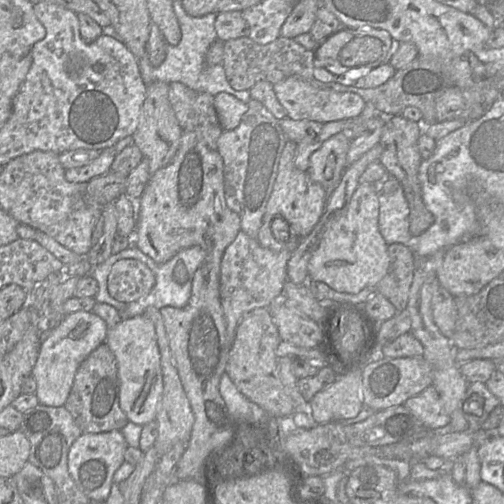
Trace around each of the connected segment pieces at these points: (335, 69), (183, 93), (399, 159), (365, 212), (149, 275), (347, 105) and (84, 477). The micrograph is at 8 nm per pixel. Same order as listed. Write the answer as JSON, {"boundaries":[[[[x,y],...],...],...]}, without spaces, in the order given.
{"boundaries":[[[[341,27],[326,39],[319,42],[314,50],[314,67],[324,68],[333,75],[342,75],[349,72],[350,67],[339,62],[340,50],[355,36],[356,28]]],[[[172,82],[168,99],[182,131],[195,132],[211,150],[217,150],[217,140],[224,130],[214,107],[214,96]]],[[[402,115],[386,116],[379,142],[383,146],[383,152],[378,161],[385,167],[389,175],[399,181],[403,188],[409,205],[409,231],[414,236],[422,234],[434,222],[434,216],[423,203],[418,180],[418,169],[422,161],[418,148],[418,139],[422,133],[423,122],[411,121]]],[[[360,183],[354,193],[351,196],[351,199],[349,201],[349,204],[346,207],[345,212],[337,218],[335,221],[331,221],[328,226],[325,228],[321,239],[319,241],[319,244],[315,251],[313,252],[313,255],[309,261],[308,264],[308,277],[311,280],[315,281],[321,281],[327,284],[330,288],[337,292],[344,292],[349,294],[355,294],[360,292],[362,289],[369,287],[369,286],[377,286],[379,281],[385,276],[387,273],[388,267],[389,267],[389,255],[388,255],[388,245],[386,244],[383,236],[381,235],[379,231],[379,200],[378,200],[379,194],[374,190],[373,183]]],[[[124,258],[112,265],[107,287],[111,297],[130,303],[148,295],[155,282],[155,274],[146,264],[137,259]]],[[[289,76],[273,85],[276,97],[293,120],[312,120],[320,123],[358,117],[366,106],[365,101],[353,92],[339,92],[312,85],[299,76]]],[[[120,430],[82,433],[68,452],[68,470],[77,487],[90,499],[105,502],[111,490],[113,475],[125,461],[128,444]]]]}

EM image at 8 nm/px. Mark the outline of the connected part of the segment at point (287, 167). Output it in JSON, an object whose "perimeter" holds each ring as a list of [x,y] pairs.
{"perimeter":[[[287,140],[281,153],[278,173],[272,193],[266,205],[265,214],[281,216],[289,224],[293,241],[306,237],[320,220],[327,201],[326,188],[310,179],[307,171],[299,170],[294,164],[297,143]]]}

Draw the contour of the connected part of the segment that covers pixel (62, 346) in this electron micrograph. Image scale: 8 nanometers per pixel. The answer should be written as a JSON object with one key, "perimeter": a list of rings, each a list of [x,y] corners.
{"perimeter":[[[77,311],[66,315],[56,327],[45,334],[31,371],[31,376],[37,383],[35,395],[41,405],[59,407],[65,404],[80,364],[105,342],[107,332],[106,322],[101,317],[92,311]]]}

